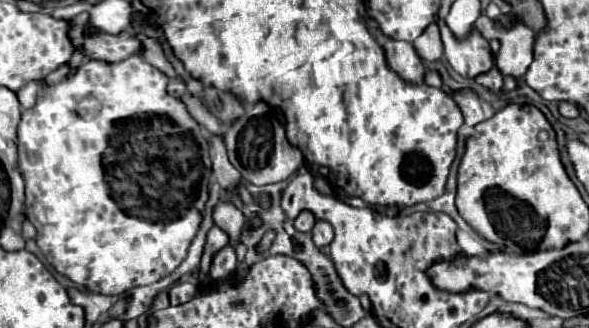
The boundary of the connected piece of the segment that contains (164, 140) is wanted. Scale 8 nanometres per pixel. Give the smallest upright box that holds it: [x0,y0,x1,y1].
[17,56,211,294]

